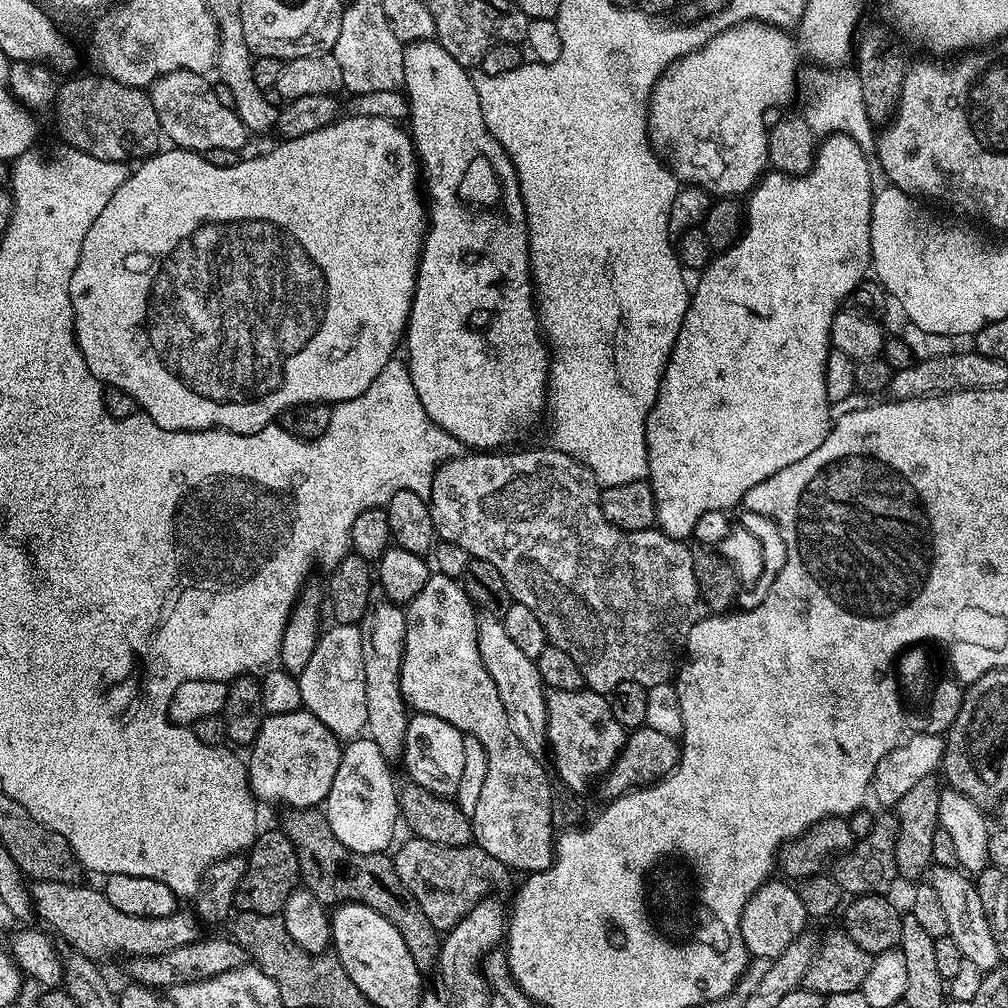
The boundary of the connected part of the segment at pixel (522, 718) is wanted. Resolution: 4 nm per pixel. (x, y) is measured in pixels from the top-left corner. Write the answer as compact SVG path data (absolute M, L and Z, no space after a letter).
M495 616L479 617L476 645L486 666L486 674L490 674L490 678L494 678L494 686L498 686L498 698L502 698L506 718L510 718L510 726L514 734L518 734L518 742L522 742L532 756L543 757L548 748L548 698L535 659L518 650L518 645L510 639L510 634L506 634L503 623Z

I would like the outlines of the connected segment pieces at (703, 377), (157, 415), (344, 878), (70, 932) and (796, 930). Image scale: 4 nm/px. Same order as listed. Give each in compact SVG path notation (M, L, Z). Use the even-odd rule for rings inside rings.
M828 134L816 149L816 161L804 176L788 176L784 172L769 171L760 177L755 188L746 196L744 230L739 240L719 253L713 263L699 273L700 281L690 292L688 309L682 322L682 330L674 342L674 350L668 359L664 377L660 379L658 398L646 422L646 450L648 451L647 479L652 485L656 503L656 524L659 531L676 540L687 541L696 523L707 512L720 512L723 508L739 505L750 486L758 486L766 478L794 466L806 454L818 450L832 431L834 415L826 394L824 368L832 343L832 320L842 305L851 297L855 288L869 275L872 262L872 239L870 238L870 214L872 213L872 168L852 134Z
M344 114L330 126L314 130L314 134L280 140L277 145L253 162L252 180L244 180L240 164L222 169L206 162L203 154L186 148L172 146L169 152L157 151L131 169L126 182L118 186L114 198L106 202L102 214L94 218L94 226L84 235L68 291L76 323L76 345L101 384L130 394L143 415L171 432L225 428L245 436L269 427L281 412L297 404L323 402L335 406L341 400L358 398L382 374L382 366L397 355L396 344L398 348L398 342L404 339L426 231L422 172L411 135L394 120Z
M298 808L287 814L289 816L285 818L282 830L290 842L294 842L303 887L325 906L370 906L370 910L382 914L382 918L386 918L395 926L398 934L402 934L402 942L406 942L410 958L414 958L420 969L435 969L440 959L441 937L430 918L422 914L422 906L418 906L418 902L414 902L412 895L400 885L393 857L382 852L358 854L342 846L342 842L334 838L334 830L330 830L323 811L316 808Z
M45 880L33 881L29 885L37 917L40 916L50 924L79 955L97 962L120 954L124 954L126 958L161 956L200 938L200 922L191 909L179 909L166 918L142 918L125 914L111 905L99 887L82 885L78 882L70 884Z
M776 879L767 880L749 898L744 913L740 916L740 936L748 947L749 953L755 959L769 962L779 960L798 937L805 935L807 928L804 927L810 923L806 906L802 906L799 891L791 883Z

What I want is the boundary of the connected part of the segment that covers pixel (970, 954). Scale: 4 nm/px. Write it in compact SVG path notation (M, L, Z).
M936 866L931 869L930 883L934 890L938 890L942 910L946 913L947 936L954 938L954 942L958 942L958 950L962 950L964 958L974 962L974 966L978 966L980 971L985 974L994 968L999 968L1002 957L998 950L998 942L994 938L990 922L986 918L986 910L982 910L982 898L978 894L973 877L965 874L959 867Z

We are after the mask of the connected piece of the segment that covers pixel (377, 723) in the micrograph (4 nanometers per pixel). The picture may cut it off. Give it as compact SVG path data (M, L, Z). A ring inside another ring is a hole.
M387 598L373 599L368 612L360 620L362 634L362 666L366 670L367 735L382 750L389 762L401 759L404 750L410 709L400 693L400 667L406 638L406 612L401 605Z

